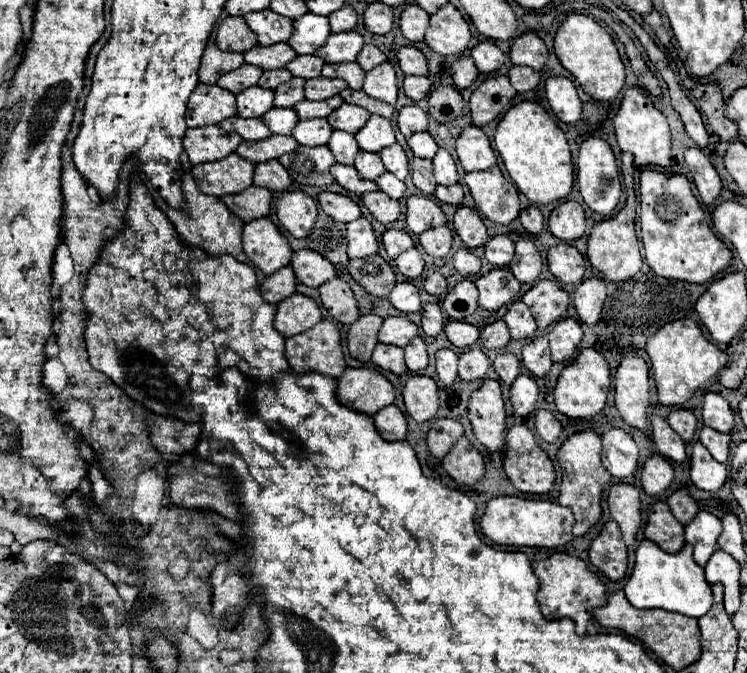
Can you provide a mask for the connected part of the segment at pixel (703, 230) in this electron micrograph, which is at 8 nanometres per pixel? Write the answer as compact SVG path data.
M643 169L639 177L641 195L641 239L649 267L667 279L687 283L709 283L731 261L727 245L715 237L705 221L705 213L695 199L685 175L669 175Z

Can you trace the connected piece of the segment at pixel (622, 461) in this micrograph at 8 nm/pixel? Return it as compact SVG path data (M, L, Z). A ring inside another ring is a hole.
M613 427L601 435L601 443L601 463L615 479L625 479L635 473L639 449L629 433L619 427Z

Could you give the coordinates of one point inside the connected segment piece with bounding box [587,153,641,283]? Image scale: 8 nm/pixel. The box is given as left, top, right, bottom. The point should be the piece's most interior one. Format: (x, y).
(612, 248)

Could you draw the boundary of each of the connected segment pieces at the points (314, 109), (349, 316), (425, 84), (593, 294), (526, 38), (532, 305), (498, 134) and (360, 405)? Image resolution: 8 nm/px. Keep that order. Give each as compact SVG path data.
M335 95L335 97L323 99L323 101L307 101L307 99L303 99L293 109L295 109L299 119L313 119L313 117L327 117L341 103L343 103L343 99L339 95Z
M335 277L327 283L323 283L319 287L319 295L321 295L321 303L323 307L329 311L329 315L335 319L335 321L341 321L341 323L355 323L359 319L359 309L357 309L357 301L353 297L353 291L351 287Z
M405 77L403 79L403 91L409 99L421 101L431 91L431 81L427 77Z
M591 277L587 281L583 281L577 289L575 289L575 309L579 315L579 321L585 325L595 325L601 319L601 311L603 311L603 303L605 303L605 283L603 279Z
M533 31L515 37L509 51L509 57L515 65L527 65L535 71L539 71L545 65L547 55L549 53L547 53L545 43Z
M537 281L521 301L531 309L539 329L563 319L569 307L569 295L555 281Z
M521 101L513 105L497 123L493 143L495 151L503 159L509 177L531 203L547 205L553 201L561 201L571 193L573 163L569 143L563 131L539 103Z
M347 367L337 379L335 395L341 405L365 415L375 415L395 401L393 385L371 367Z

